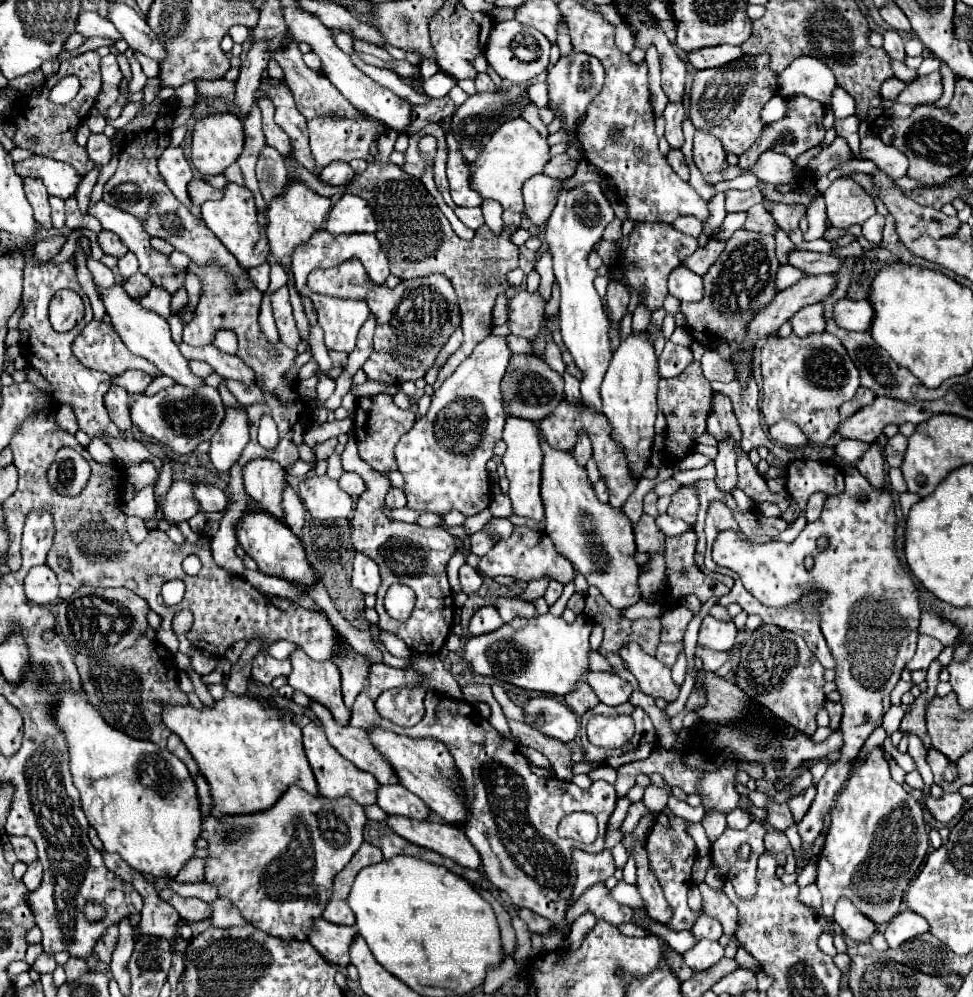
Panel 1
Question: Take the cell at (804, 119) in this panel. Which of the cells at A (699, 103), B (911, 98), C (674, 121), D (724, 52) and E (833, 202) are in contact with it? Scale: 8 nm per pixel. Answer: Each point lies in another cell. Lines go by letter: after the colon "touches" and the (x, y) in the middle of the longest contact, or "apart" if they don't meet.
A: touches (754, 142)
B: apart
C: apart
D: apart
E: apart

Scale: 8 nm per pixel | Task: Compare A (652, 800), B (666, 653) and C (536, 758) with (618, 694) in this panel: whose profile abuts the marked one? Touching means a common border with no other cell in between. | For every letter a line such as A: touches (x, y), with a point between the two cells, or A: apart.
A: apart
B: apart
C: apart

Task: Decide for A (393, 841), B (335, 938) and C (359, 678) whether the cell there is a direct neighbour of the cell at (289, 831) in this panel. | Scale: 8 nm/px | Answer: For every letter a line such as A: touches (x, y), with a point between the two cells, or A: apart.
A: touches (363, 830)
B: touches (311, 926)
C: apart

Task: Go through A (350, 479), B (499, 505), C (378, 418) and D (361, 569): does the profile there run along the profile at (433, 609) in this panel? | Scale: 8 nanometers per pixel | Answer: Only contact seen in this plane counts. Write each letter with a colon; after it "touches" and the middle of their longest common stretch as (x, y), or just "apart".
A: touches (361, 478)
B: apart
C: touches (365, 460)
D: touches (376, 565)

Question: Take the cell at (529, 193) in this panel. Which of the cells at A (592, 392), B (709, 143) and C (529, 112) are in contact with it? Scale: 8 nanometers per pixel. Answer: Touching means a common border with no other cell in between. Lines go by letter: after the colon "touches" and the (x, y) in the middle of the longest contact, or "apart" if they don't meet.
A: touches (554, 202)
B: apart
C: apart

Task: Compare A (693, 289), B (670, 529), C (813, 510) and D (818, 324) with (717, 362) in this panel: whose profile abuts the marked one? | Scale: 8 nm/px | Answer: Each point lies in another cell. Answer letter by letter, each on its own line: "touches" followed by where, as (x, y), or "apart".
A: apart
B: apart
C: apart
D: apart

